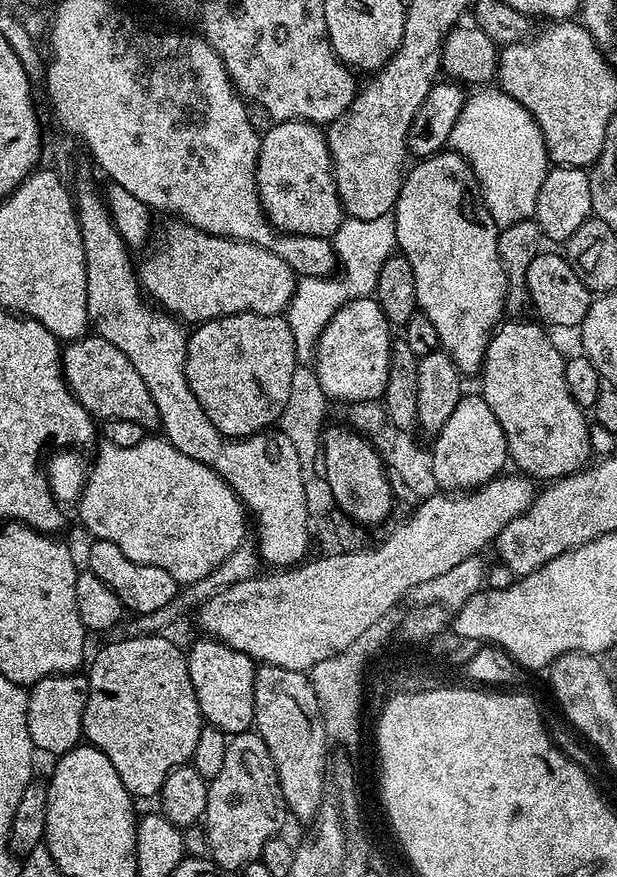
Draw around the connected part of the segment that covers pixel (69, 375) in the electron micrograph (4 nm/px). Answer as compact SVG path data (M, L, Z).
M95 334L71 341L63 349L64 380L68 389L82 402L82 406L97 421L103 422L114 418L130 418L130 422L138 422L146 430L160 427L158 406L154 406L154 398L150 398L150 390L146 390L146 382L142 382L142 374L134 370L134 362L118 350L110 342Z

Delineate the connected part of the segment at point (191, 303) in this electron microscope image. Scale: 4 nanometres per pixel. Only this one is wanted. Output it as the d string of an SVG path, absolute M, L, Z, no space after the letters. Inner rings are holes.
M172 218L167 222L169 224L161 232L159 229L158 239L155 241L156 249L154 244L147 253L149 256L141 264L139 261L138 279L147 299L159 305L168 315L189 325L199 326L207 320L217 320L239 312L275 316L287 309L298 277L290 270L290 266L286 266L286 262L282 262L282 258L278 258L278 254L270 254L270 250L250 242L206 234L179 218Z

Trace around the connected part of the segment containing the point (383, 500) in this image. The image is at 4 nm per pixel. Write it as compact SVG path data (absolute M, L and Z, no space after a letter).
M328 428L323 433L322 475L329 483L336 507L349 518L365 526L380 524L391 514L392 506L394 507L386 465L373 447L371 439L355 430L344 428Z

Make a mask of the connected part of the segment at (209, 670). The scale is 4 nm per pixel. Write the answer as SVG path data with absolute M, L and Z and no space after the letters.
M203 638L187 649L190 682L194 682L194 694L198 698L200 714L207 723L218 730L235 734L249 731L254 724L254 678L257 661L246 654L226 646L215 638Z

